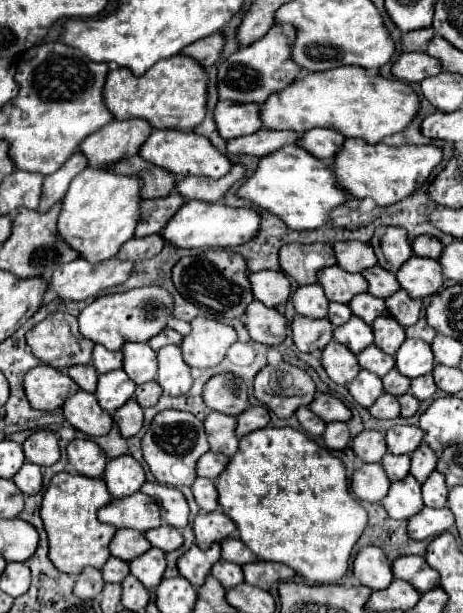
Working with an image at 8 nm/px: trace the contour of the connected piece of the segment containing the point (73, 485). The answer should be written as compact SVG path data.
M60 472L50 480L50 486L42 500L40 516L44 522L44 530L48 534L50 560L60 572L78 576L86 566L102 568L106 564L106 560L110 558L108 544L116 534L116 528L102 524L96 518L96 514L110 500L112 496L108 494L108 488L102 478L88 478L80 474Z

